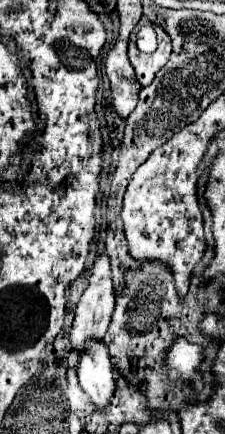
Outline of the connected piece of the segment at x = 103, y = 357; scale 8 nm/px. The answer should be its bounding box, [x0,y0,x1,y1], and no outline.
[78,342,116,410]

